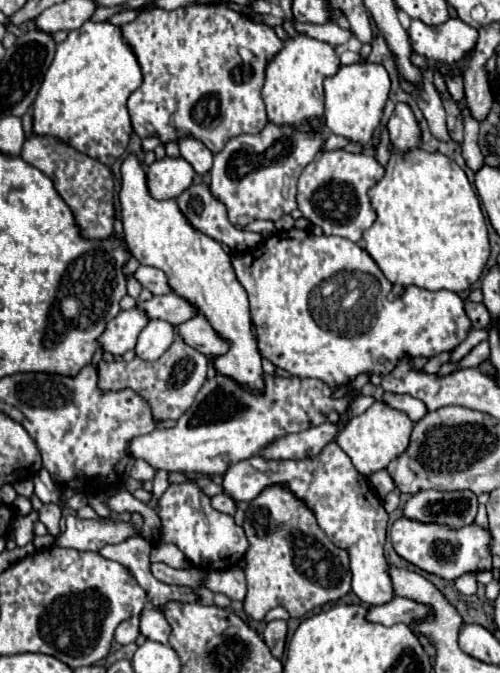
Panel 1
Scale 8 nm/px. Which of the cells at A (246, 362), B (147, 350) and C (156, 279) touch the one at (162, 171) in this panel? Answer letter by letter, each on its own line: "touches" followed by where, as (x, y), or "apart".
A: touches (149, 189)
B: apart
C: apart

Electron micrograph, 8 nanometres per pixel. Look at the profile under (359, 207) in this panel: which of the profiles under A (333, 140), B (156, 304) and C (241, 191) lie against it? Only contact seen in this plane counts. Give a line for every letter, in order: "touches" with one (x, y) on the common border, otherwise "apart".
A: touches (333, 149)
B: apart
C: touches (299, 177)

